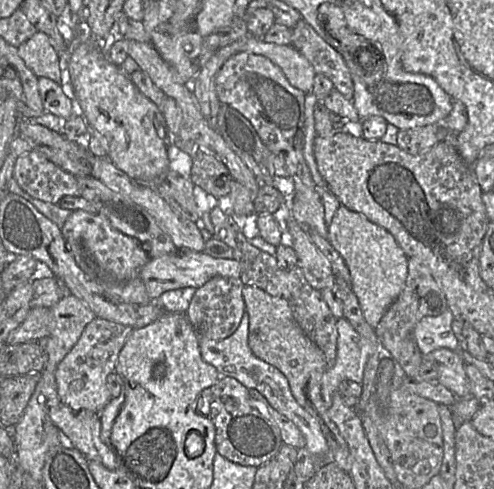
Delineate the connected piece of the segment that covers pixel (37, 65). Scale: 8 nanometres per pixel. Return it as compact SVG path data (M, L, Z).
M37 31L17 50L26 66L37 77L46 77L60 83L64 62L45 33Z

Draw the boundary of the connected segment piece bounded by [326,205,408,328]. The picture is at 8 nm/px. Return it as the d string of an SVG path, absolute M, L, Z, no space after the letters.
M340 206L328 225L327 240L344 259L351 277L351 290L356 295L366 322L375 328L390 305L405 286L408 273L408 257L395 238L381 226L371 222L365 215Z

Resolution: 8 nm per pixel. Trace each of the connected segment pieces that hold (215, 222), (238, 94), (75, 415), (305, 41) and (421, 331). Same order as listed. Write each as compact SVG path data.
M227 205L227 211L220 210L218 207L212 208L208 215L213 226L212 237L224 242L233 250L234 259L241 266L242 283L245 286L256 286L271 296L286 300L300 328L323 352L326 369L332 367L337 346L337 318L324 301L321 291L314 289L304 280L298 267L292 270L283 270L278 267L274 256L251 245L241 230L241 223L230 214L229 205Z
M239 52L232 55L219 70L215 79L215 88L219 101L241 113L252 124L262 142L273 153L282 156L289 173L289 179L295 185L294 197L310 202L315 192L319 198L319 188L315 184L304 158L304 121L306 93L292 86L279 66L262 55Z
M60 403L50 410L50 417L63 439L78 449L87 460L97 461L108 470L117 467L116 454L101 440L99 413L74 411Z
M300 19L291 30L290 45L311 63L316 74L328 77L333 88L346 99L352 100L353 80L343 56L325 42L304 19Z
M447 308L442 314L423 317L416 324L413 336L422 356L440 348L447 348L452 351L461 348L452 331L453 321L453 314Z

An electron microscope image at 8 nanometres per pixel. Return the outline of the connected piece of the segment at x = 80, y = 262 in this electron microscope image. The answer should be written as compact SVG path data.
M83 210L71 211L61 226L61 232L67 250L86 278L97 286L99 295L113 303L144 306L152 302L140 278L141 269L151 258L136 238L113 228L106 216Z

